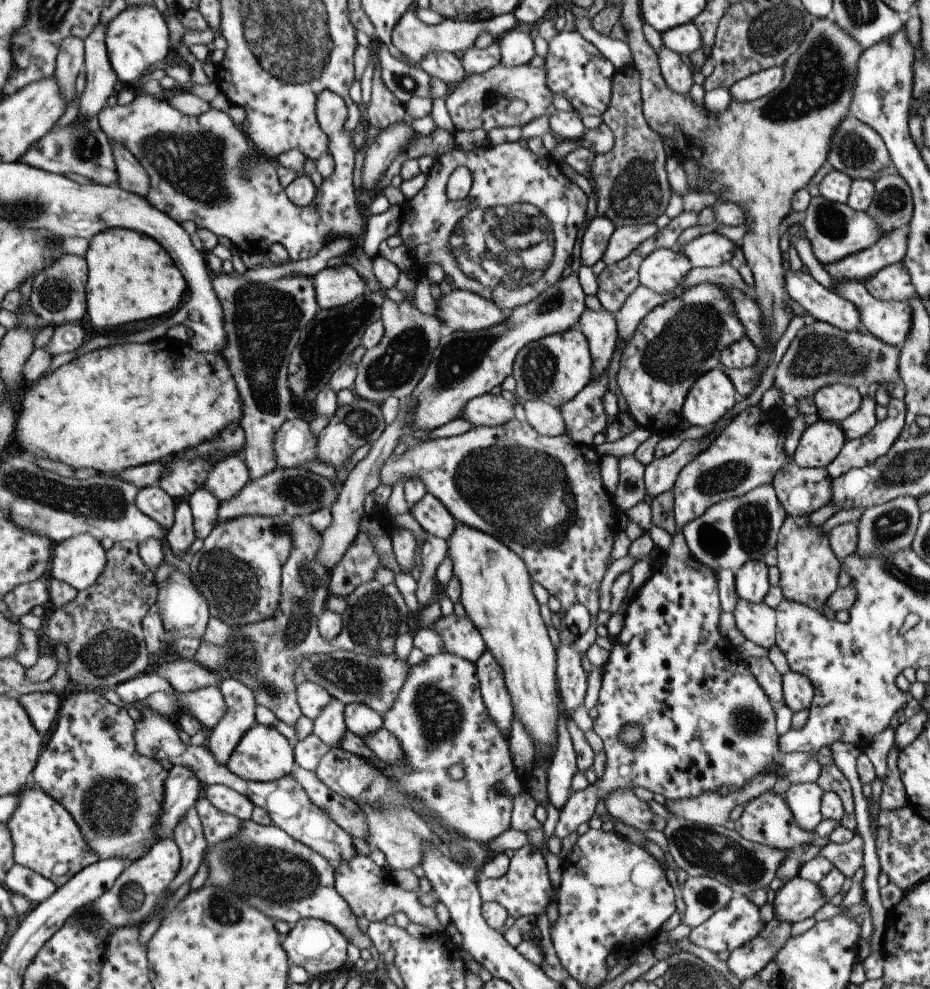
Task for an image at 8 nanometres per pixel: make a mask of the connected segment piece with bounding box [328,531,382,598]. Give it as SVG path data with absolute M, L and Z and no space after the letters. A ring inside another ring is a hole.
M359 531L341 560L330 570L328 592L345 598L354 588L373 579L373 572L381 567L377 551L367 534Z

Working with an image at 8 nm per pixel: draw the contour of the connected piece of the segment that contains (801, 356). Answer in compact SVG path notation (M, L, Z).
M809 320L798 330L785 350L774 374L776 388L788 400L812 396L813 391L830 384L844 384L864 388L875 382L879 385L896 384L900 380L898 356L900 347L894 347L869 332L845 332L831 324Z

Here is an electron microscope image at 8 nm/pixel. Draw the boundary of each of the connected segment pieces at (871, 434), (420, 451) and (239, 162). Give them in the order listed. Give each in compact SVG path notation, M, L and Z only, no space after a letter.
M890 398L885 419L877 421L862 437L843 443L838 455L826 466L830 478L837 478L852 468L870 466L876 458L883 456L903 428L905 411L905 403L901 399Z
M513 418L508 420L505 424L497 425L494 427L488 426L476 426L471 427L467 432L446 438L437 438L435 440L425 440L418 446L408 447L407 450L399 455L390 455L389 458L383 463L380 468L380 482L383 484L392 484L396 480L405 480L410 478L418 478L423 483L427 493L432 494L437 500L440 500L444 507L451 513L455 522L466 524L467 526L473 527L474 529L483 531L488 535L494 536L500 543L503 543L506 547L509 547L519 558L525 563L529 578L532 583L540 584L551 597L557 598L560 602L559 615L565 614L566 610L573 604L582 604L589 613L590 625L585 632L578 635L570 634L567 628L563 625L559 631L559 646L556 652L556 683L558 695L560 698L561 706L567 712L571 714L579 705L583 702L583 695L585 694L586 684L586 672L581 668L579 662L579 654L586 652L587 647L595 640L595 617L599 612L597 606L598 586L601 582L603 572L607 569L605 562L611 550L612 537L616 533L617 526L617 514L619 510L613 503L611 495L605 490L601 477L600 477L600 456L595 451L593 446L587 446L581 443L571 441L570 438L563 434L554 437L548 437L540 435L527 421L517 421Z
M323 90L316 96L315 114L317 124L327 135L334 168L332 174L322 180L314 200L303 208L291 204L285 196L274 162L255 153L241 128L235 126L228 114L221 110L209 108L199 116L185 116L164 100L159 101L140 92L126 105L105 105L95 117L111 144L117 142L123 145L143 165L150 182L145 199L153 208L176 223L189 220L196 224L197 229L206 228L215 236L227 238L239 252L265 253L268 246L278 242L287 251L289 261L295 262L315 256L329 238L349 237L357 243L365 224L365 216L361 216L357 210L351 184L353 156L357 149L351 144L351 134L344 131L344 122L348 117L344 100L334 92Z

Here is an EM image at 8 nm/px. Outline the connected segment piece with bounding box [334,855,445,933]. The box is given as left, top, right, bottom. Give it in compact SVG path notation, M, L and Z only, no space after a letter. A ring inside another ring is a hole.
M355 855L351 860L340 862L334 869L334 887L349 905L351 912L356 917L365 918L370 923L381 922L386 916L395 912L403 912L410 922L427 926L435 933L441 933L445 929L439 925L433 905L424 907L417 901L418 893L403 890L391 878L391 870L377 867L369 857Z

